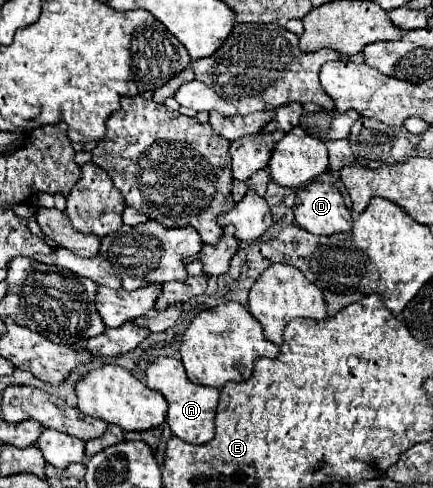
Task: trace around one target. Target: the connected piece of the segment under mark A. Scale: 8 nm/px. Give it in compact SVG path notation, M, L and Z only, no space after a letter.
M171 356L157 358L153 364L149 364L145 380L147 380L149 388L153 388L165 396L165 400L169 404L167 424L177 438L181 438L187 444L205 444L213 438L213 434L215 434L213 420L215 420L215 408L219 402L219 390L217 388L193 384L185 374L183 362L171 358Z

